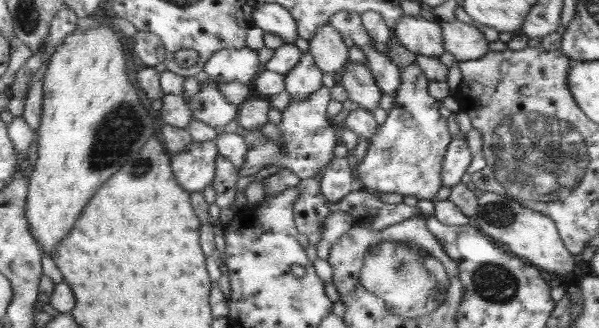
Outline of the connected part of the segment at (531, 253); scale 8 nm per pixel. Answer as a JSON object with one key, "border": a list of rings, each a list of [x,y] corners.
{"border":[[[484,191],[479,196],[478,210],[472,224],[479,226],[479,230],[485,232],[495,244],[529,261],[541,271],[565,276],[575,268],[575,255],[565,248],[555,222],[546,215],[522,206],[514,199],[506,198],[505,195]]]}

